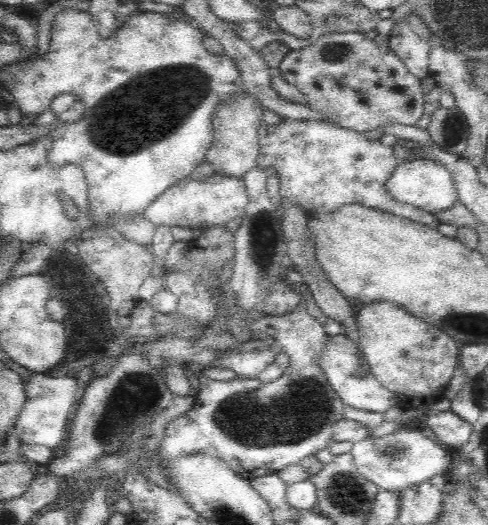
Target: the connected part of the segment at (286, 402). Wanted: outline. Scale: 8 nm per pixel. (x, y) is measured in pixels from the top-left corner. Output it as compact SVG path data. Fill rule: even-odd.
M299 307L287 315L267 315L263 319L257 319L251 323L253 339L257 337L271 337L271 341L289 357L289 367L283 371L281 377L277 377L273 383L263 383L259 379L241 379L235 377L231 381L213 381L205 375L195 377L197 393L193 409L189 409L183 415L177 415L171 419L171 423L165 429L165 437L159 447L159 455L165 459L175 459L179 455L189 453L207 453L217 459L223 459L233 471L237 471L241 477L253 481L259 473L279 473L283 467L299 465L305 457L315 457L317 451L331 447L333 443L333 425L345 417L345 403L341 397L333 391L325 371L323 371L323 355L329 343L329 335L323 329L323 323L313 319L307 313L307 307Z

